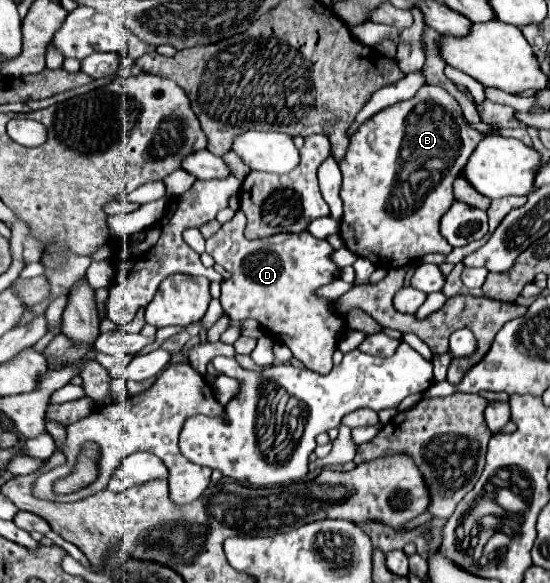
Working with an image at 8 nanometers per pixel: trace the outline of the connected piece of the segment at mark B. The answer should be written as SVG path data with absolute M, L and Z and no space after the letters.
M424 85L412 99L400 101L372 115L350 139L346 157L340 161L344 215L340 236L354 255L366 257L376 267L404 267L426 253L448 255L452 245L440 235L440 217L454 203L452 183L464 169L476 145L484 139L480 131L468 125L458 101L442 87Z

